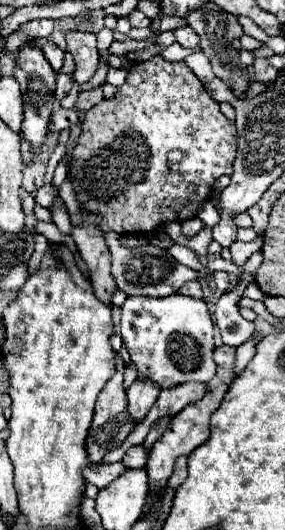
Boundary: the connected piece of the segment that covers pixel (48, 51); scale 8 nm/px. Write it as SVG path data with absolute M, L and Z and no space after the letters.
M46 43L46 47L42 51L44 51L48 63L52 65L52 69L58 71L62 67L62 63L64 63L64 51L58 45L54 45L54 43Z

